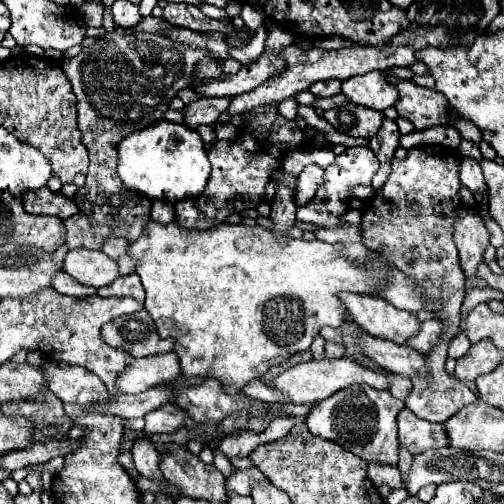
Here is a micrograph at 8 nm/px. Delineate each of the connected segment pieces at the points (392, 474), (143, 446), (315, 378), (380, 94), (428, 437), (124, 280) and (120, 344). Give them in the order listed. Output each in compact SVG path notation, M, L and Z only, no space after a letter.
M370 464L368 466L368 478L376 486L388 486L390 490L396 490L402 486L402 474L398 466L386 466L386 464Z
M138 438L138 442L132 448L132 456L134 456L134 466L136 470L146 476L148 480L156 482L156 484L166 484L162 472L160 472L160 452L150 444L150 440Z
M324 358L324 360L310 360L310 362L304 362L304 364L296 364L296 366L288 368L286 372L278 374L276 380L268 386L274 386L274 388L282 390L284 394L288 394L292 402L306 404L306 402L326 400L328 396L332 396L338 390L344 390L352 384L368 384L374 390L388 390L390 388L390 378L392 378L392 372L388 372L384 368L372 370L372 368L366 368L366 366L362 366L362 364L358 364L350 358L340 358L340 360Z
M368 72L352 76L342 82L342 94L346 94L354 104L368 106L374 110L386 110L398 100L396 88L392 88L382 72Z
M402 408L396 420L398 420L398 442L400 446L408 448L410 454L418 454L428 448L448 446L448 438L444 438L442 424L420 420L408 408Z
M128 274L128 276L120 276L116 278L112 284L98 288L98 296L132 296L136 300L144 300L144 286L140 282L140 276L136 274Z
M146 310L120 316L104 324L102 338L108 346L128 352L132 358L156 356L172 350L172 338L160 340L154 322Z

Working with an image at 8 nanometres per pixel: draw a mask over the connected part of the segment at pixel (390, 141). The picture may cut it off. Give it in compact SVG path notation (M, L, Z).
M384 118L380 130L370 138L370 148L372 152L376 152L380 162L390 162L394 158L394 150L398 148L398 138L400 138L400 132L396 122Z

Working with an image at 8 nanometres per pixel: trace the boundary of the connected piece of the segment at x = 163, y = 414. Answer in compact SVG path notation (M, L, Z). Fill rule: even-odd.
M168 402L168 404L164 404L144 416L144 420L146 420L144 432L146 434L176 432L178 428L184 426L184 416L186 416L186 412L180 412L180 408L176 408L176 404Z

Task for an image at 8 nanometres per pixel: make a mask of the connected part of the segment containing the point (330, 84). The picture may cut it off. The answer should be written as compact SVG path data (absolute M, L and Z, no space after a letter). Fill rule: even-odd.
M324 80L320 84L314 84L312 88L308 88L316 98L324 98L324 96L336 96L340 94L340 80Z

